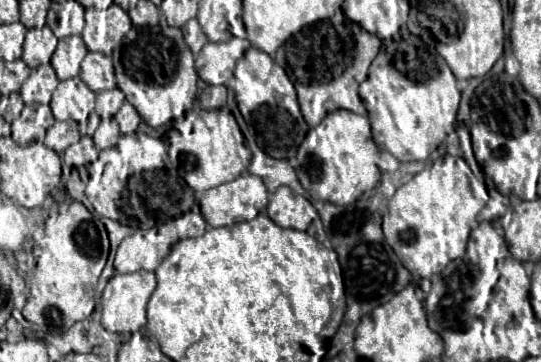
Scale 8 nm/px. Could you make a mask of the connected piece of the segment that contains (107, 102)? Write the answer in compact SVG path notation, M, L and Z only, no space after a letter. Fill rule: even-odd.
M115 85L115 89L103 89L95 93L95 107L91 113L99 115L100 123L101 119L111 119L117 113L117 109L121 109L123 103L125 103L125 95Z

